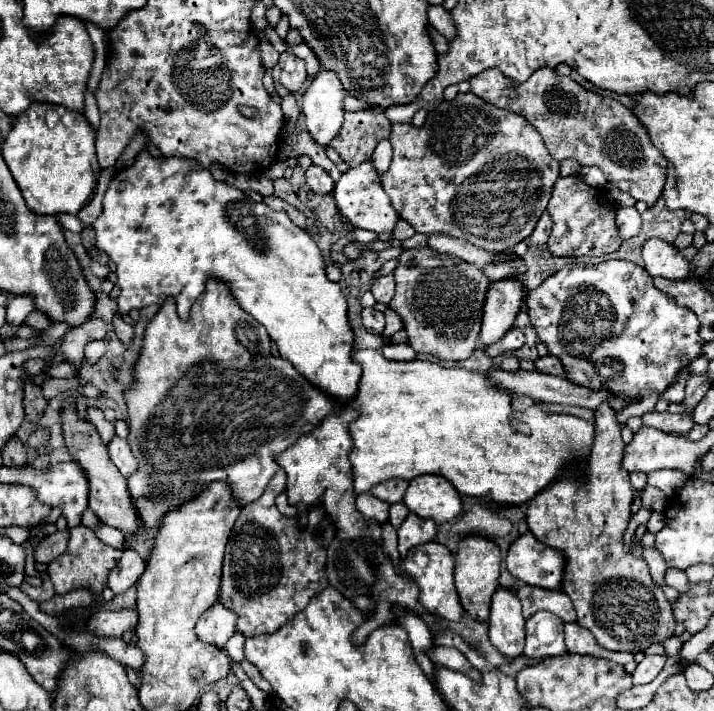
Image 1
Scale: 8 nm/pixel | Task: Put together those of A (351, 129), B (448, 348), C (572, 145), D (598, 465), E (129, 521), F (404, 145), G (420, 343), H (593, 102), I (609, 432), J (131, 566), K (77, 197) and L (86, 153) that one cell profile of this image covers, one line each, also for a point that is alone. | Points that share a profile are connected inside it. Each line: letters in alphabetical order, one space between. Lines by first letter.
A
B G
C H
D I
E
F
J
K L

